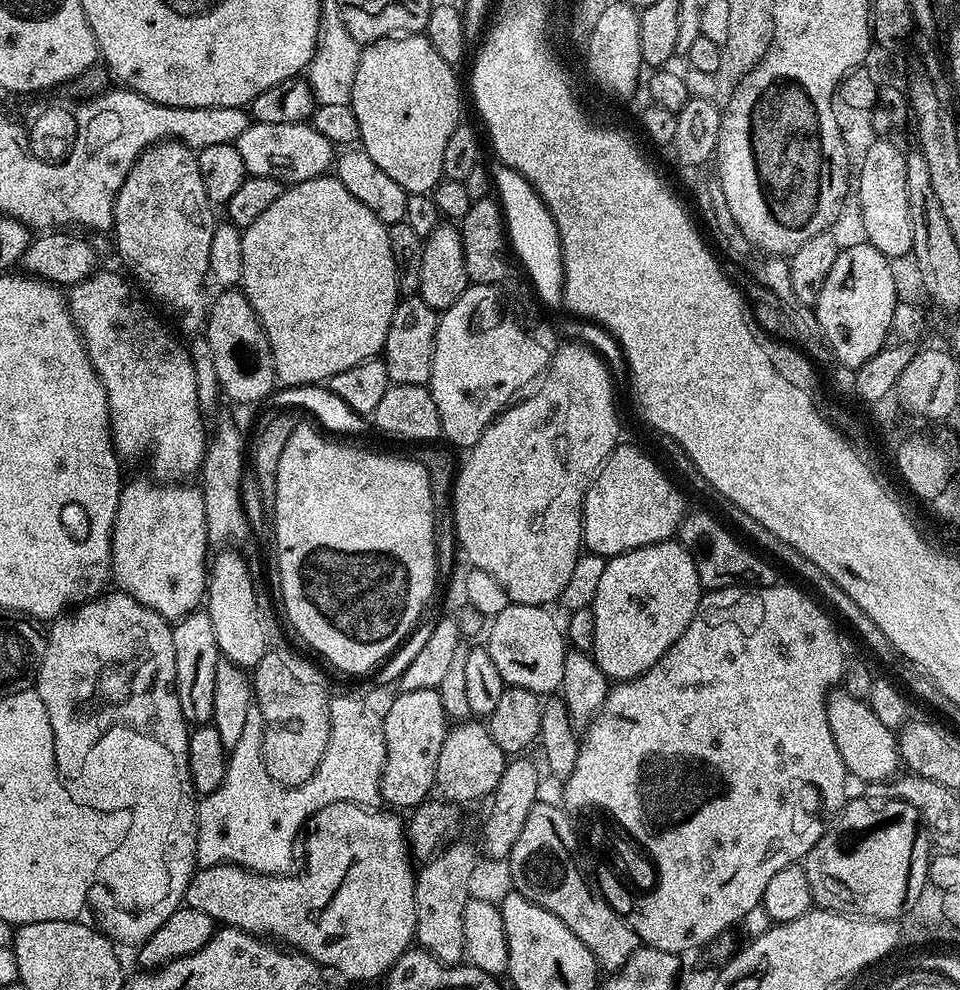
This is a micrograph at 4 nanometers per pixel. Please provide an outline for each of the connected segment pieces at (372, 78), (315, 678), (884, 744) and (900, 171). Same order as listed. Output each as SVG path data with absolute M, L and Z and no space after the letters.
M424 34L388 36L363 45L357 73L354 74L351 106L358 118L359 147L385 174L390 174L405 192L431 193L441 183L444 167L442 157L450 134L462 123L460 116L460 84L456 81L453 65L445 62L442 54Z
M269 650L262 662L256 664L251 682L255 707L259 708L264 719L262 758L266 762L266 774L270 774L270 778L274 778L274 782L278 782L283 788L297 788L298 785L305 784L318 770L330 738L330 691L324 685L324 676L310 661L303 660L296 652Z
M833 690L828 693L826 718L830 722L830 734L834 734L834 746L838 746L844 767L855 779L857 776L863 782L887 782L901 771L897 733L874 715L867 702L854 698L846 691Z
M877 138L859 157L860 163L860 224L864 227L863 239L872 244L883 256L907 257L912 251L912 227L910 226L910 193L906 190L906 152L892 138Z

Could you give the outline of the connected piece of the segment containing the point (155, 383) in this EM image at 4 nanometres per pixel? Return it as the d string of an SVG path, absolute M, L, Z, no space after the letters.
M93 272L82 282L71 285L66 299L72 321L84 338L84 349L88 351L90 362L108 392L108 417L117 456L128 461L149 452L152 455L151 475L156 478L188 478L184 476L191 472L199 473L206 451L206 416L199 406L194 366L187 347L183 343L180 345L152 317L151 310L132 293L131 286L116 272Z

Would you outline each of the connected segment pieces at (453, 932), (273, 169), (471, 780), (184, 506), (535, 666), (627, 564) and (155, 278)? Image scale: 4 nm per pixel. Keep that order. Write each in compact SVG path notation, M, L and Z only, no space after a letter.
M456 838L427 861L416 874L415 943L444 964L458 964L465 959L463 915L470 899L467 887L478 861L478 852L466 841Z
M301 122L299 124L257 124L249 123L246 130L235 143L238 154L242 154L244 170L248 176L269 176L275 180L291 186L301 184L303 180L312 180L315 176L323 176L333 167L334 146L318 130L314 130L311 123Z
M487 723L460 724L449 727L438 754L438 770L435 787L443 799L457 805L465 806L471 800L487 801L495 792L498 782L502 782L502 770L506 763L506 754L494 738L490 738Z
M155 479L136 480L133 484L125 483L120 490L118 498L118 514L114 518L114 526L112 527L112 576L117 580L119 591L127 592L129 596L133 596L138 602L142 602L142 606L146 606L150 610L154 610L158 615L164 617L169 622L175 622L181 616L197 611L201 607L202 601L206 596L208 586L208 570L210 560L210 545L208 543L208 527L206 526L206 514L204 513L204 497L201 489L187 488L184 482L157 482Z
M509 603L498 615L491 617L488 628L486 647L490 658L494 658L494 666L498 666L498 674L502 674L505 685L513 688L525 688L537 694L552 694L559 689L562 682L562 666L566 651L566 636L558 632L554 626L552 612L544 606L526 606Z
M679 539L647 544L611 557L605 563L590 605L594 614L592 659L609 681L640 676L682 638L698 610L701 595L694 558Z
M161 141L136 160L112 208L112 234L121 258L156 301L180 316L180 324L188 334L197 333L205 327L210 310L204 282L208 280L213 227L198 225L205 206L208 206L208 199L198 169L197 153L180 141Z

